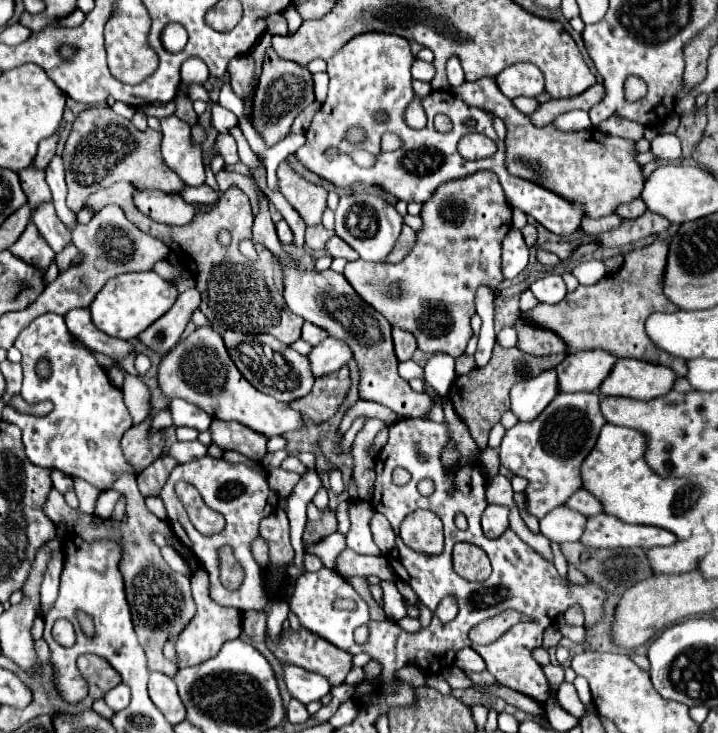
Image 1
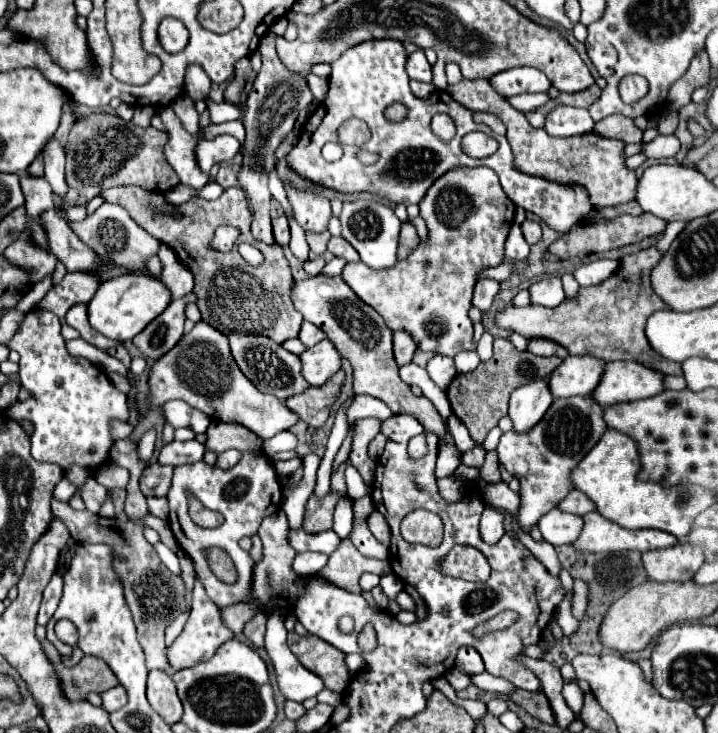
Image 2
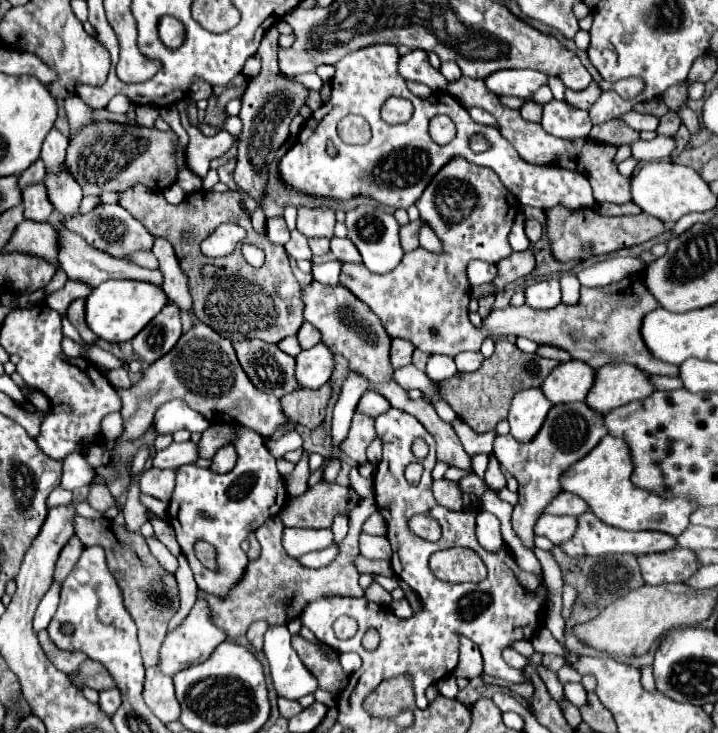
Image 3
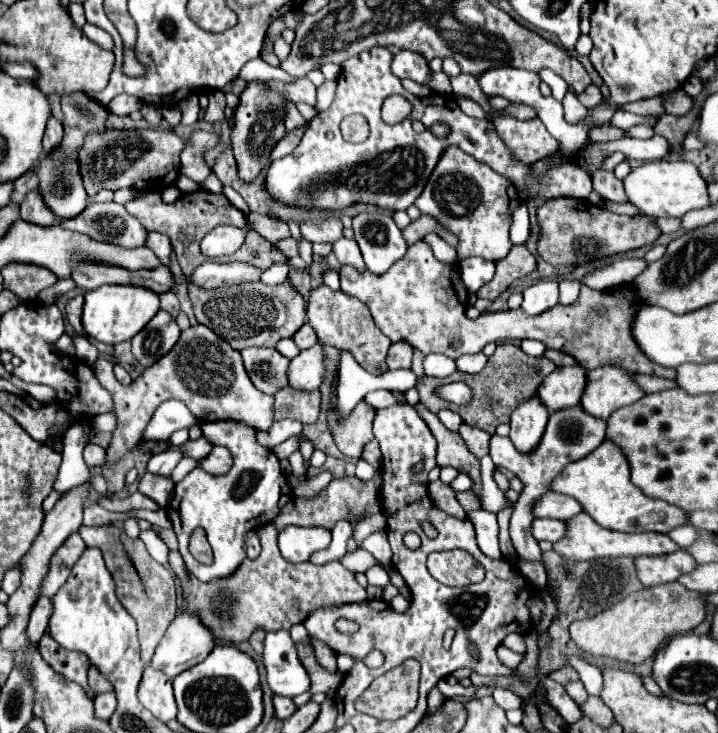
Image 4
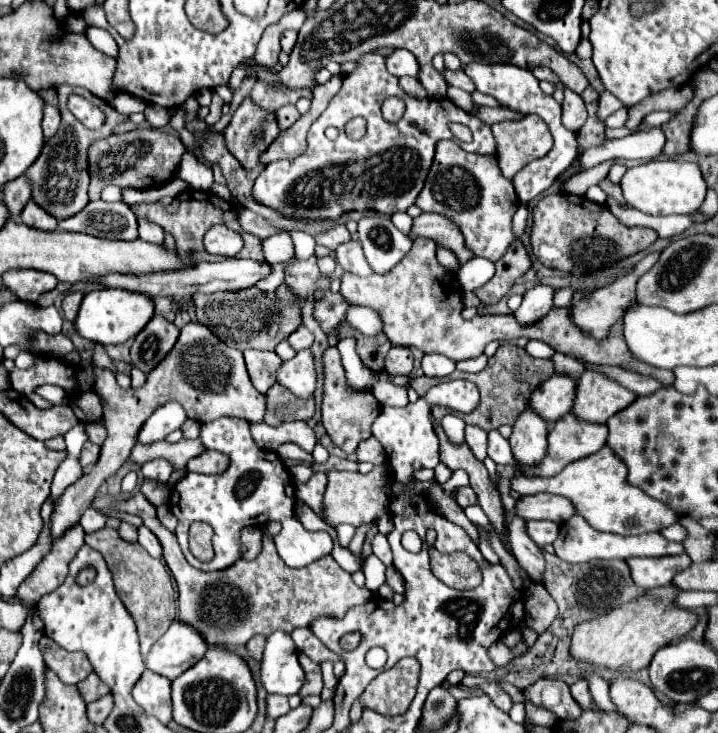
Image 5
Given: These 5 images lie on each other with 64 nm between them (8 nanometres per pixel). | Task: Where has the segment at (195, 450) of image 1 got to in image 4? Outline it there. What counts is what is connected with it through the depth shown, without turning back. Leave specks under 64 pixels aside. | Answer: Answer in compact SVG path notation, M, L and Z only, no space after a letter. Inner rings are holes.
M170 448L168 452L160 452L160 454L154 454L150 460L148 460L148 466L146 466L146 472L150 474L158 474L158 476L170 476L170 472L176 468L176 464L182 460L182 452L178 448Z

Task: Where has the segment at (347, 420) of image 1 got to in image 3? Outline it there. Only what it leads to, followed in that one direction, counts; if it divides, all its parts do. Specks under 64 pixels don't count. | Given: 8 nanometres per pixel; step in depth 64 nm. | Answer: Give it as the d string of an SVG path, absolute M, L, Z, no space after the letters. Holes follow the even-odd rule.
M366 392L358 402L358 410L360 412L370 412L370 416L386 412L388 408L390 408L390 402L378 392Z

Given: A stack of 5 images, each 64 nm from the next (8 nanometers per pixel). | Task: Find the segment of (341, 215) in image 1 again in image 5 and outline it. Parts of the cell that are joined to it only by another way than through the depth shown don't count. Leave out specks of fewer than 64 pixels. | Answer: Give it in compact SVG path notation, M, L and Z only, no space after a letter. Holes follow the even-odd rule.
M366 216L358 222L360 242L376 274L390 272L410 250L412 240L390 222L390 216Z

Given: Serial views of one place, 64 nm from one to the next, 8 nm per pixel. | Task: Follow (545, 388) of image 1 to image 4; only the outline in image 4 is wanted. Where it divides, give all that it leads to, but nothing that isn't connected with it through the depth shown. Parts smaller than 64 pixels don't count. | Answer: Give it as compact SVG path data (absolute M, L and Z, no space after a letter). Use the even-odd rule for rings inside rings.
M532 396L510 416L510 440L518 452L530 454L538 448L548 422L548 410Z

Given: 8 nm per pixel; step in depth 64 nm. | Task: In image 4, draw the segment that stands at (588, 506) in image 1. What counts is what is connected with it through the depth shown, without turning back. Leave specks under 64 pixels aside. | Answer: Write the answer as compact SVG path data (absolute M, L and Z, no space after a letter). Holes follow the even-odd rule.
M546 492L534 506L532 514L536 518L554 518L554 520L570 520L580 512L580 504L572 500L570 496L556 494L556 492Z

